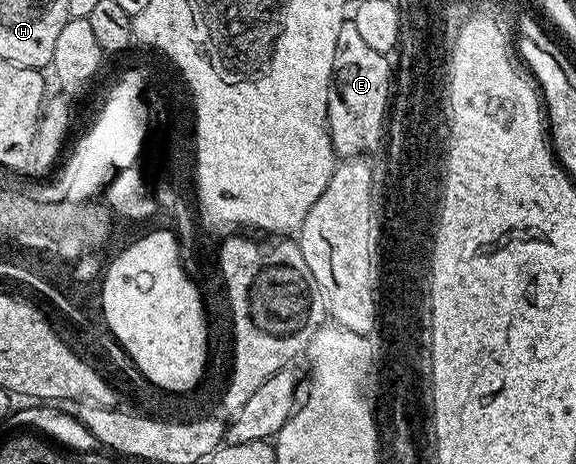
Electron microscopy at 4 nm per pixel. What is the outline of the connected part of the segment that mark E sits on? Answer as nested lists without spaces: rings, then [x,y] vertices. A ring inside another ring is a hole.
[[[352,21],[340,25],[340,37],[336,37],[336,57],[334,58],[334,78],[328,101],[328,121],[330,140],[335,156],[362,157],[378,142],[384,139],[384,124],[388,119],[388,108],[392,103],[392,59],[389,54],[376,52],[360,37],[359,30]]]

